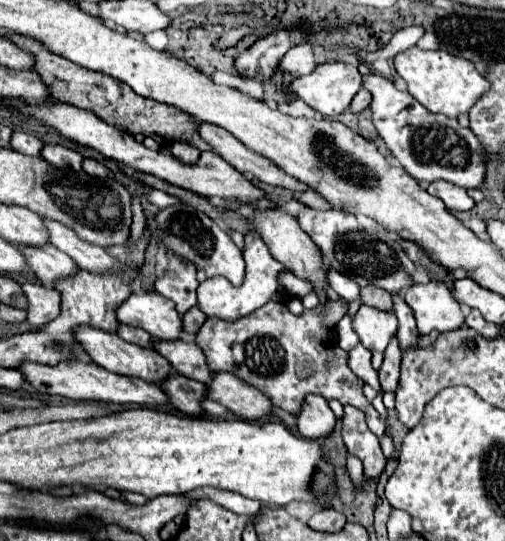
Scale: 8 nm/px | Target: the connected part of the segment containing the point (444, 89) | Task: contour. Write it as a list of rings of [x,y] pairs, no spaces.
[[[410,47],[394,57],[394,65],[398,75],[408,83],[408,91],[432,113],[444,113],[446,117],[458,117],[468,113],[480,95],[488,93],[488,81],[482,77],[476,67],[462,59],[454,57],[446,51],[424,51],[418,47]]]

